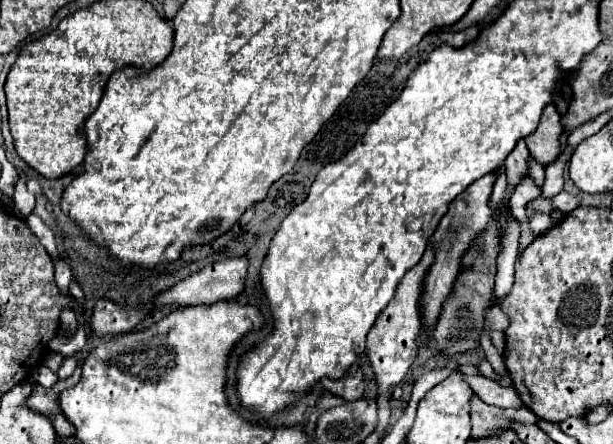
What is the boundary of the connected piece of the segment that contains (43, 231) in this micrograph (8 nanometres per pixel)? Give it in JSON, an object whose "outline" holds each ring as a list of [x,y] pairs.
{"outline":[[[34,212],[26,217],[25,221],[31,231],[38,237],[41,244],[44,244],[51,258],[54,261],[59,259],[54,232]]]}

